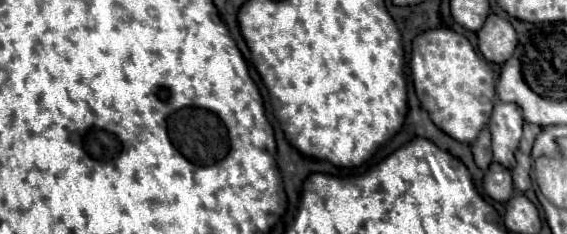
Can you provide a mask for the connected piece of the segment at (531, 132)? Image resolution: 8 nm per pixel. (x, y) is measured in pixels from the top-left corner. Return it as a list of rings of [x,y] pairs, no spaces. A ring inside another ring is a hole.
[[[524,124],[524,138],[522,138],[522,146],[520,146],[520,150],[524,152],[524,154],[530,154],[530,150],[532,150],[532,144],[534,144],[534,138],[540,134],[540,128],[538,126],[534,126],[534,124]]]

